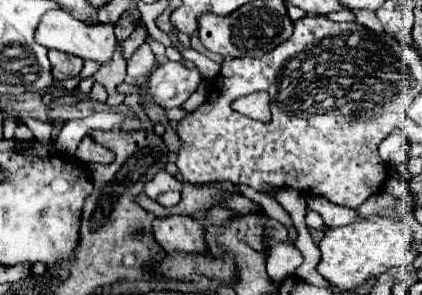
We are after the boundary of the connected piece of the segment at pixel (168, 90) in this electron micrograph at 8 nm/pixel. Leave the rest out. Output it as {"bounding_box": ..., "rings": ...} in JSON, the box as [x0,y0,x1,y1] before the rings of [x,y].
{"bounding_box":[149,61,203,109],"rings":[[[167,61],[153,71],[149,79],[149,93],[153,101],[165,109],[179,107],[199,87],[201,79],[203,77],[197,67],[187,69],[181,63]]]}

